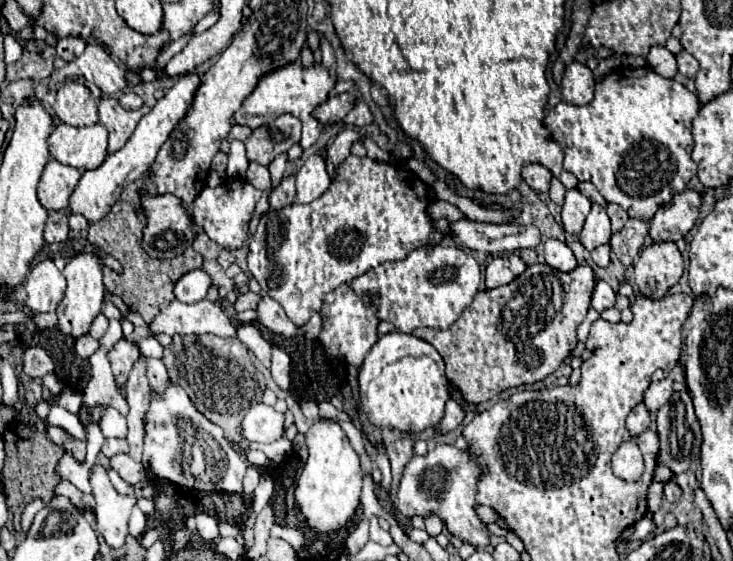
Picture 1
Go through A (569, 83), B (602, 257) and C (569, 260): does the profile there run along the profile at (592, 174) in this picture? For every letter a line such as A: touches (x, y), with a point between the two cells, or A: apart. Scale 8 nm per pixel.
A: touches (585, 103)
B: apart
C: apart

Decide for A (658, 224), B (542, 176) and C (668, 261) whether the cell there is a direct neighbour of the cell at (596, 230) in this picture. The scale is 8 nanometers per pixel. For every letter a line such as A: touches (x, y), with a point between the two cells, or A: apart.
A: apart
B: apart
C: apart

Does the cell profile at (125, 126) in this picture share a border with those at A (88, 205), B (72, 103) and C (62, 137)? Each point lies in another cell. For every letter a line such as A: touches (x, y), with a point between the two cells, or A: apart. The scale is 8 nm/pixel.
A: touches (131, 133)
B: touches (97, 110)
C: touches (107, 135)

